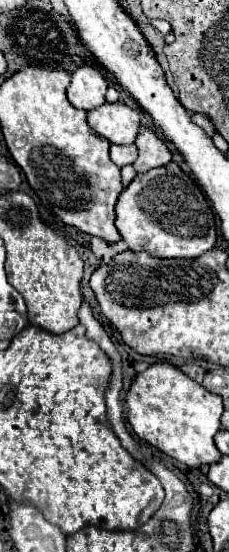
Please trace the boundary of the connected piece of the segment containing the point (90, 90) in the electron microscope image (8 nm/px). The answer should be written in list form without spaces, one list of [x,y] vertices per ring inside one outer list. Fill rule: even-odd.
[[[82,65],[72,73],[72,81],[66,89],[66,95],[76,109],[90,111],[104,103],[106,87],[108,83],[98,69]]]

